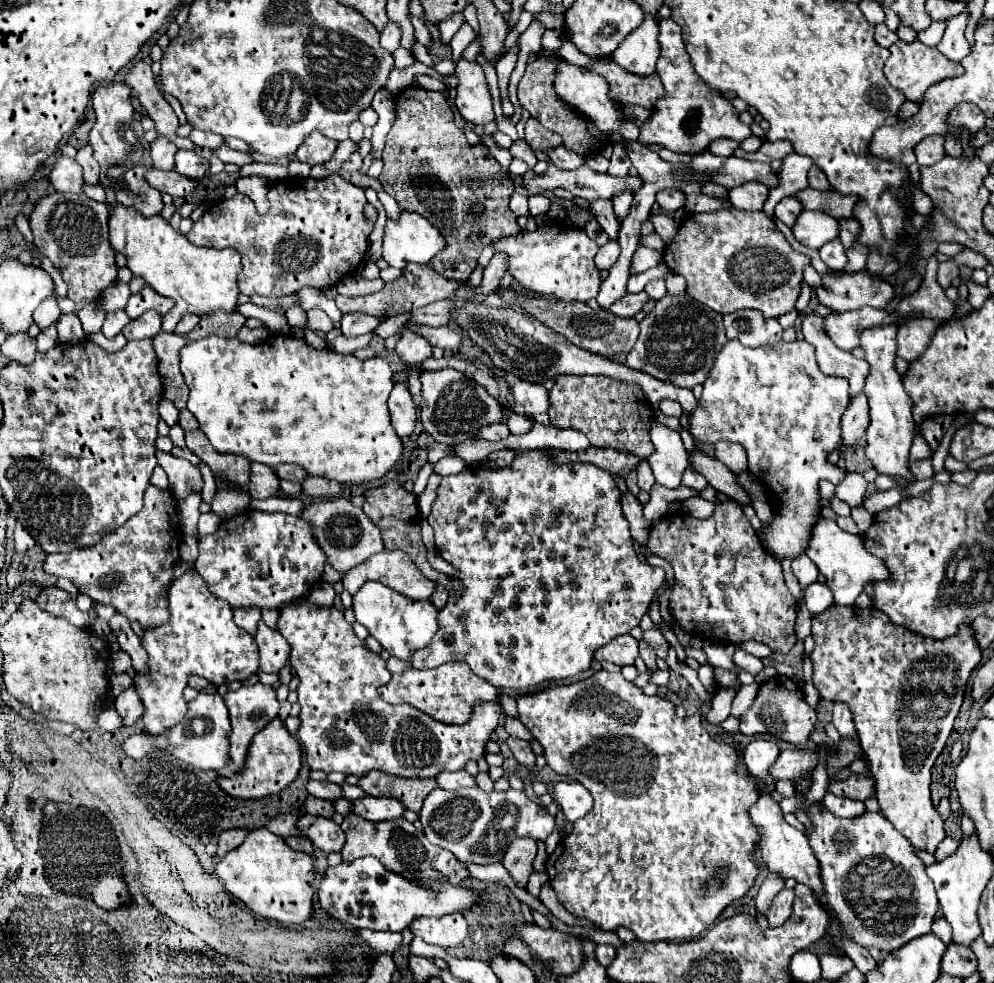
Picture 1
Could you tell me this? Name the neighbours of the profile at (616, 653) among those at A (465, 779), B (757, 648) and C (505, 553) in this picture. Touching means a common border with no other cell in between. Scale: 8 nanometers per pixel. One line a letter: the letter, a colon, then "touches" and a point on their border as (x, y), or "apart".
A: apart
B: apart
C: touches (609, 643)

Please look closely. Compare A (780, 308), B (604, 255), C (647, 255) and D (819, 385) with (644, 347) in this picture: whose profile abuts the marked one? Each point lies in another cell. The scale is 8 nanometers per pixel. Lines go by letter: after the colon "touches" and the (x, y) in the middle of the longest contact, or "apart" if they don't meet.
A: touches (703, 304)
B: apart
C: apart
D: touches (714, 361)

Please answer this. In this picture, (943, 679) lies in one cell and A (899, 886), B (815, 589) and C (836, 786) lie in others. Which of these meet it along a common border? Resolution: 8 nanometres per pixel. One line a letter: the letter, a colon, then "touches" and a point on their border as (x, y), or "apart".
A: touches (896, 829)
B: touches (823, 611)
C: touches (874, 784)

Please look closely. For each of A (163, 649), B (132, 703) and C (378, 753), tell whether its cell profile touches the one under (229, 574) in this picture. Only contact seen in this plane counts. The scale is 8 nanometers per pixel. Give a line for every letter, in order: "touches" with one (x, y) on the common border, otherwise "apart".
A: touches (209, 589)
B: apart
C: touches (290, 602)

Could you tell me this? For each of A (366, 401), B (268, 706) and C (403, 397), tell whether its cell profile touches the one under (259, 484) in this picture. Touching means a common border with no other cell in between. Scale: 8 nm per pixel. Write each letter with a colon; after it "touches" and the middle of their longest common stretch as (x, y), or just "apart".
A: touches (263, 464)
B: apart
C: apart

